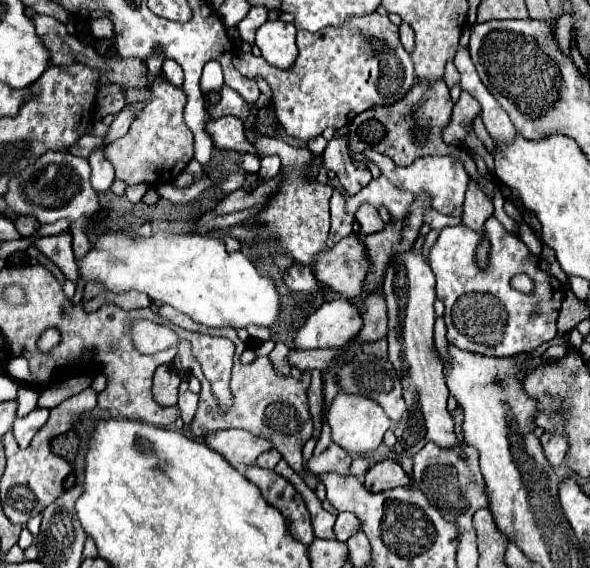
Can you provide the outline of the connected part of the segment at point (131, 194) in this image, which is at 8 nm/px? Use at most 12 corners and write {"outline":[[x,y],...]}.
{"outline":[[149,185],[127,186],[124,196],[132,203],[142,200]]}

